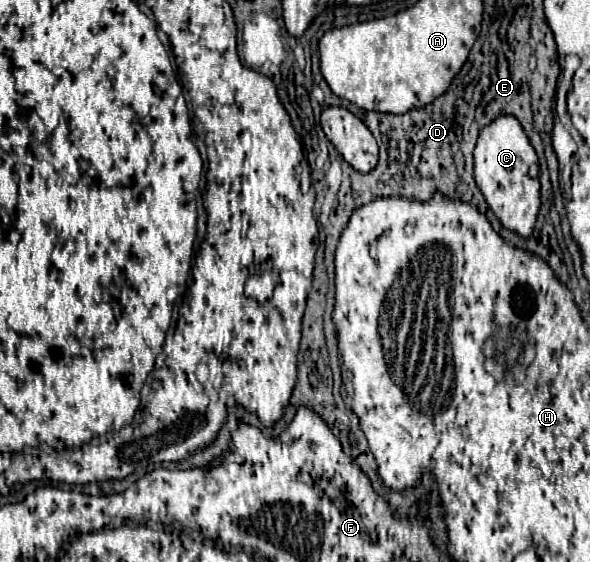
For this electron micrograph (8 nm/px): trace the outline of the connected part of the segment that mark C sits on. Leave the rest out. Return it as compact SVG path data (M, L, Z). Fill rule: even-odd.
M501 116L485 126L475 146L475 182L485 196L487 206L503 224L503 228L529 238L539 212L539 180L527 176L529 166L537 162L535 150L531 148L521 124L513 116Z

